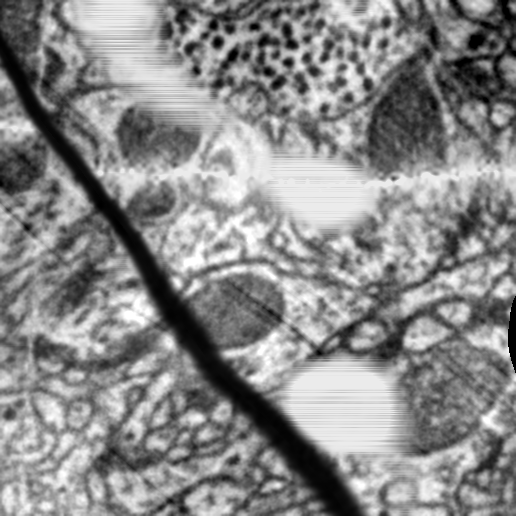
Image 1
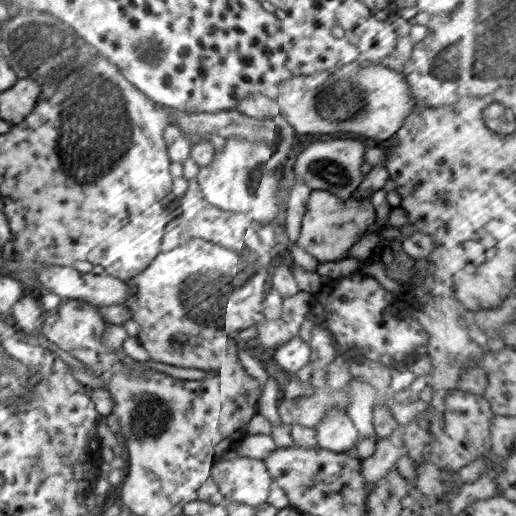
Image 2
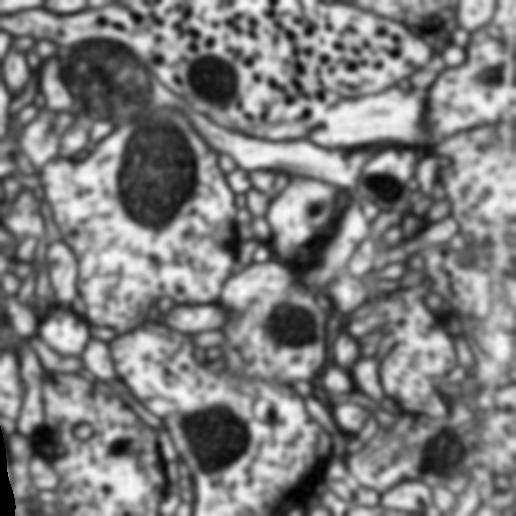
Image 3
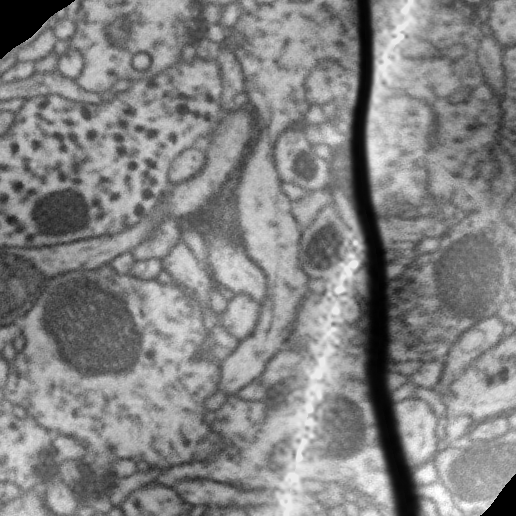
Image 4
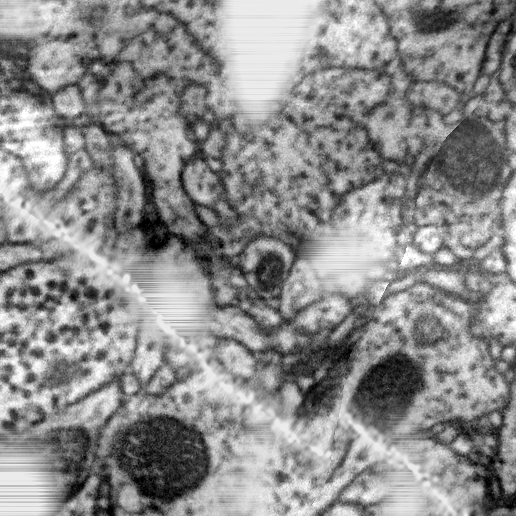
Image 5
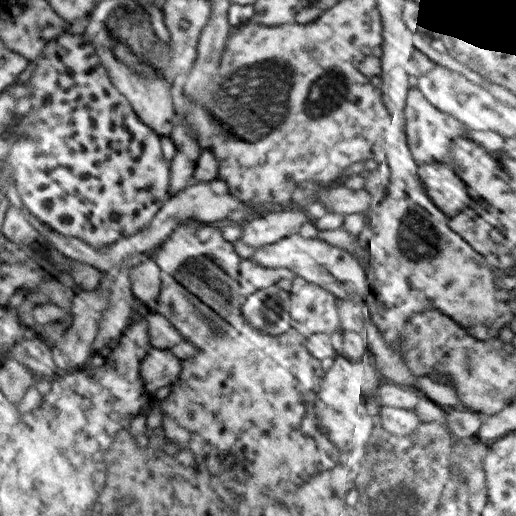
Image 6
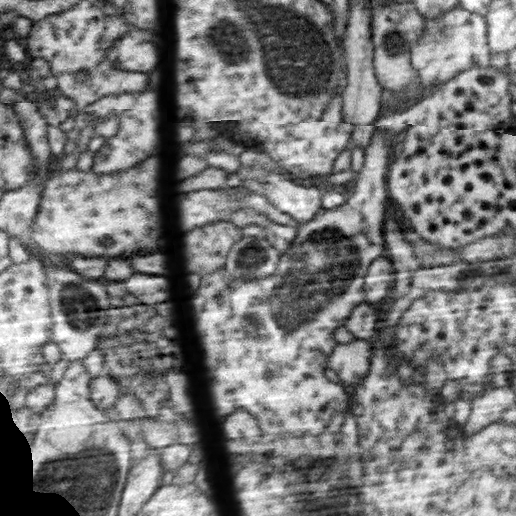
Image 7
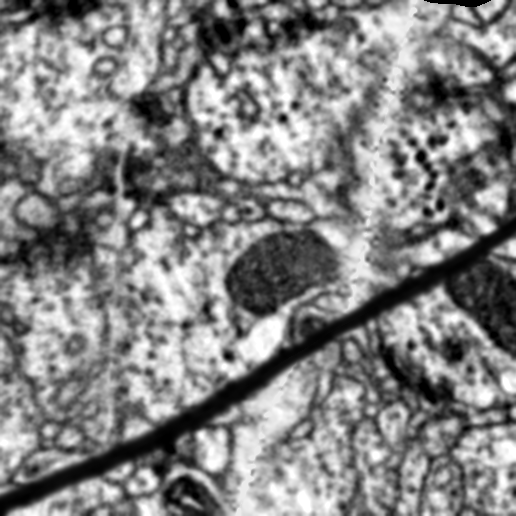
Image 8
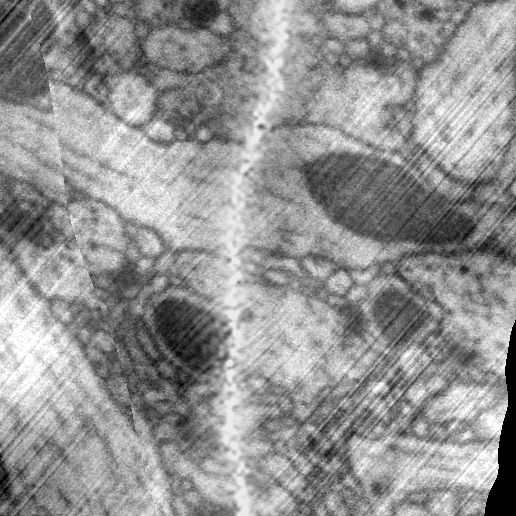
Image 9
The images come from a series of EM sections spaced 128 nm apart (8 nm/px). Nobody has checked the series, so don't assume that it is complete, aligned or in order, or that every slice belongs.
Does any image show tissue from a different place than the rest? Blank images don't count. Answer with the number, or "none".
9

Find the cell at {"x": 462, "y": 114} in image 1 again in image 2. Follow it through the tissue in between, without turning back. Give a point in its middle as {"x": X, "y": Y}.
{"x": 15, "y": 105}

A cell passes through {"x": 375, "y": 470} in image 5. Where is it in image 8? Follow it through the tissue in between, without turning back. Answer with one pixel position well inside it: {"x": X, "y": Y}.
{"x": 442, "y": 497}

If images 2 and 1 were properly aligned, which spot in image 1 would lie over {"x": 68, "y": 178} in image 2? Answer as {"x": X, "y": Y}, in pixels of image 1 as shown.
{"x": 404, "y": 199}

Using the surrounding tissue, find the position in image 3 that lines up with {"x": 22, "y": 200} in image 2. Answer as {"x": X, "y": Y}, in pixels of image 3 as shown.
{"x": 88, "y": 230}

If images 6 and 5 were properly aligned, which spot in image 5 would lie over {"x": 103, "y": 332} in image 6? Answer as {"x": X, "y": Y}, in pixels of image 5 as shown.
{"x": 127, "y": 182}

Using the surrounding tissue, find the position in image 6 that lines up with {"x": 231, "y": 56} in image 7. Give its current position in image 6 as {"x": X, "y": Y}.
{"x": 323, "y": 112}

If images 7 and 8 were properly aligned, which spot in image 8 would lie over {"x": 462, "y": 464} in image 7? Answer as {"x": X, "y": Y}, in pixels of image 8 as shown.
{"x": 121, "y": 87}

